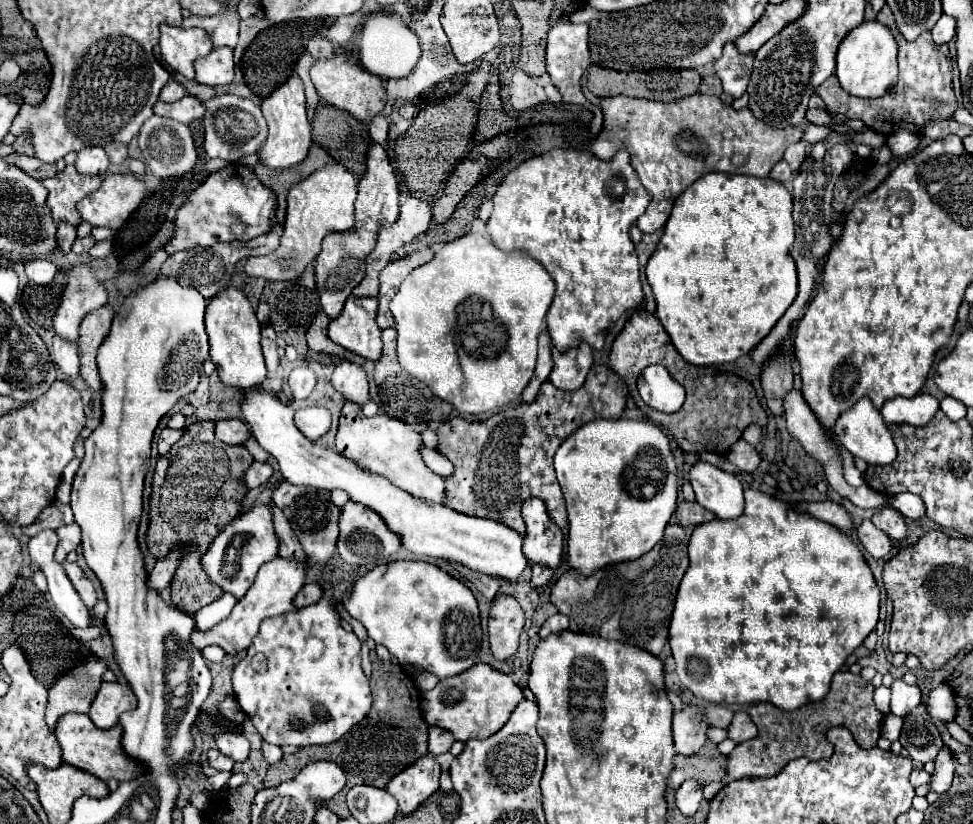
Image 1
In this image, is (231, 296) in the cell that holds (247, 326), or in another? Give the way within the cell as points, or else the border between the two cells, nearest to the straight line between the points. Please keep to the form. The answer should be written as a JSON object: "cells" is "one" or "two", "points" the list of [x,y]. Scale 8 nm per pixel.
{"cells":"one","points":[[244,309]]}

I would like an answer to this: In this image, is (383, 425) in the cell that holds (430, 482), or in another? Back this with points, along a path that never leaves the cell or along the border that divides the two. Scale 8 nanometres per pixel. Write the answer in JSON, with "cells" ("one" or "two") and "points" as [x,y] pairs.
{"cells":"one","points":[[402,453]]}

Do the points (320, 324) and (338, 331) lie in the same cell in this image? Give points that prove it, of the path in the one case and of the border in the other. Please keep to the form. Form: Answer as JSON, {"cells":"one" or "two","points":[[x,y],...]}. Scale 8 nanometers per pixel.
{"cells":"two","points":[[331,320],[327,330],[328,337],[336,345],[345,347],[348,351],[352,351],[352,353],[360,355],[360,357],[367,360]]}

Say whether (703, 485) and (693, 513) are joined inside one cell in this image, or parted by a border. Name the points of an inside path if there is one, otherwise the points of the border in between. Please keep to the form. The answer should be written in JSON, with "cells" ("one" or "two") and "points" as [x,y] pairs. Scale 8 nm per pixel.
{"cells":"two","points":[[696,501],[700,505],[702,505],[702,507],[705,507],[706,509],[713,511],[717,515],[717,518]]}

